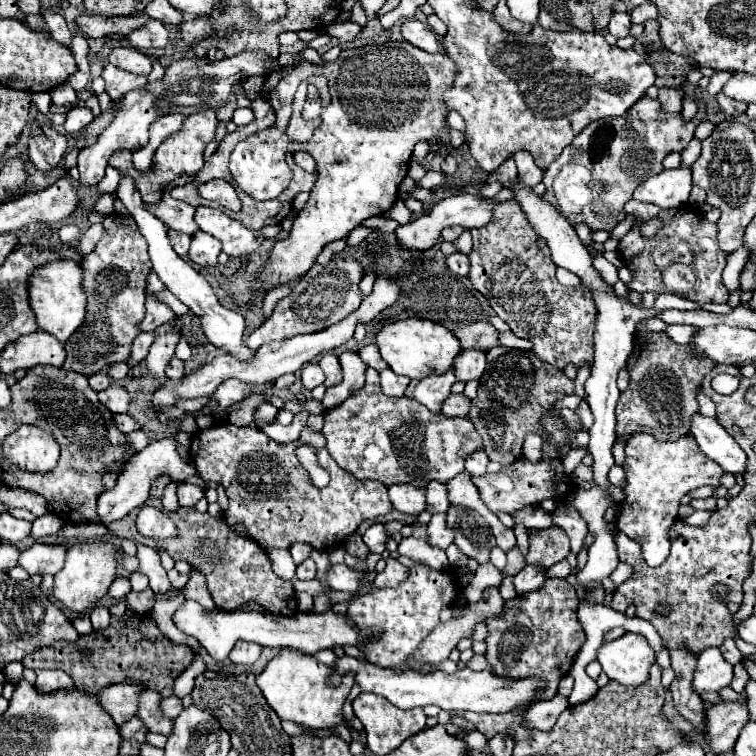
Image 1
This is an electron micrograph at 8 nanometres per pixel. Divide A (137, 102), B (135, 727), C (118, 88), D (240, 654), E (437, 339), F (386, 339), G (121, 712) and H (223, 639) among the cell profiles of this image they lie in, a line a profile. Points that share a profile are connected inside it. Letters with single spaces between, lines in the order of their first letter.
A
B
C
D
E F
G
H

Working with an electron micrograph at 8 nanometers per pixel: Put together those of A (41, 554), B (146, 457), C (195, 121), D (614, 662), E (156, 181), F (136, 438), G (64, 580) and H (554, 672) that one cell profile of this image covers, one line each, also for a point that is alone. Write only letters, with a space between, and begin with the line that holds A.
A
B
C E
D
F
G
H

